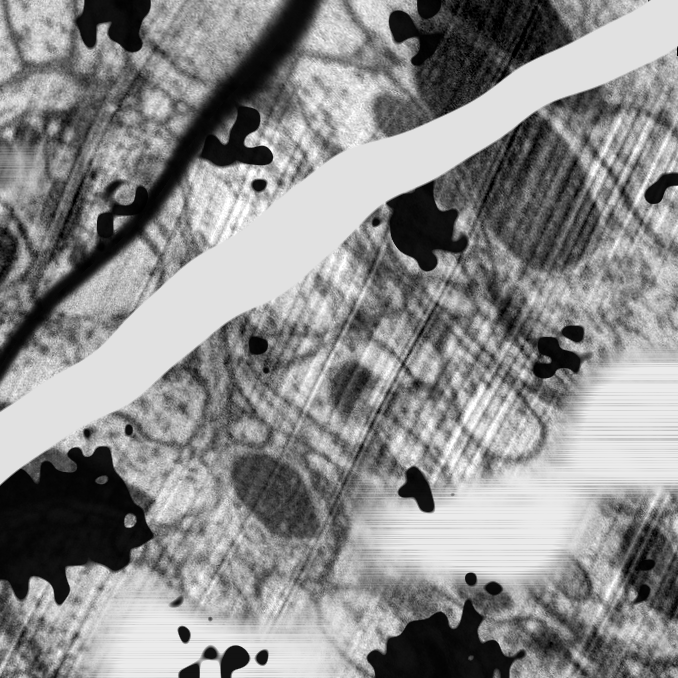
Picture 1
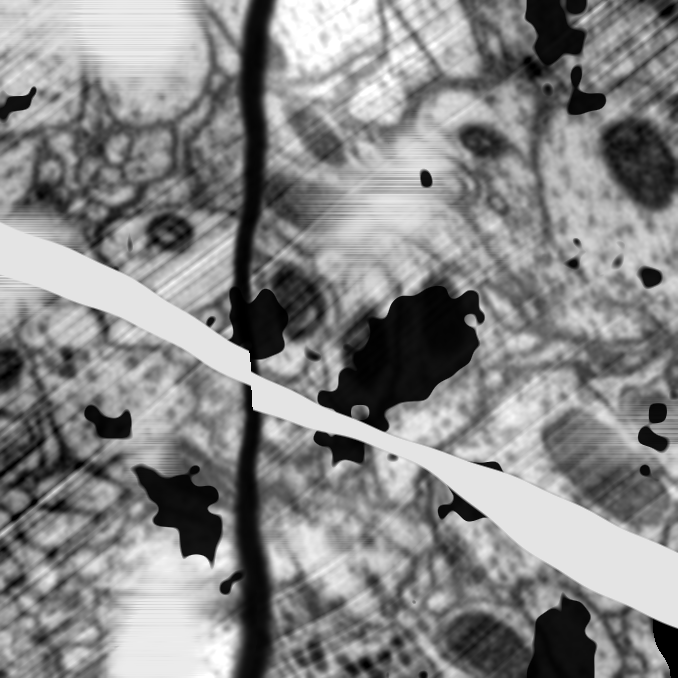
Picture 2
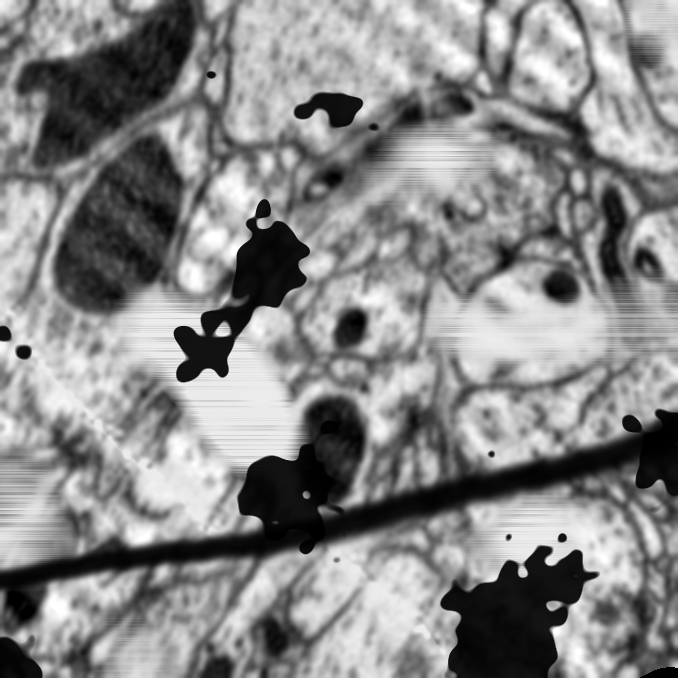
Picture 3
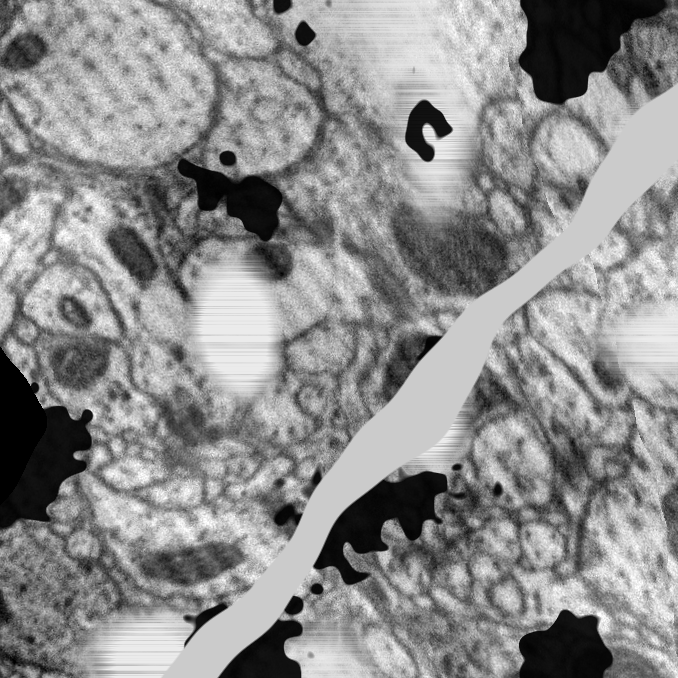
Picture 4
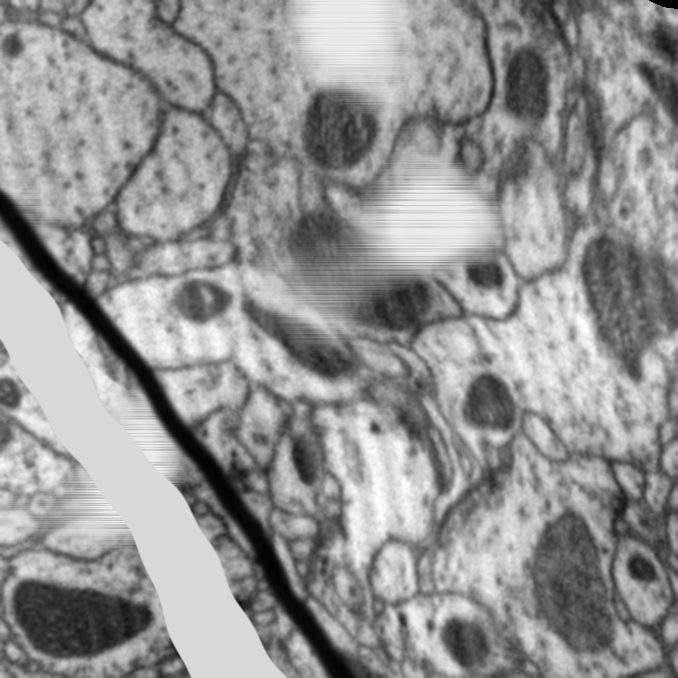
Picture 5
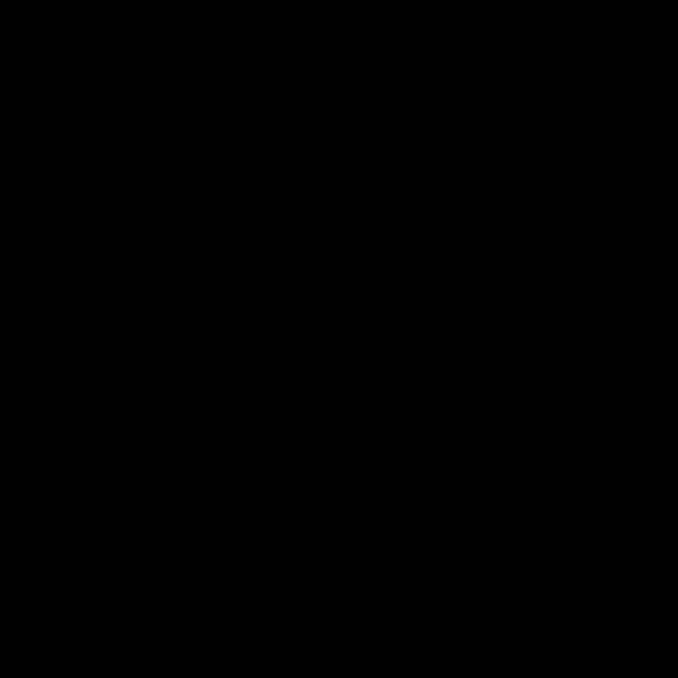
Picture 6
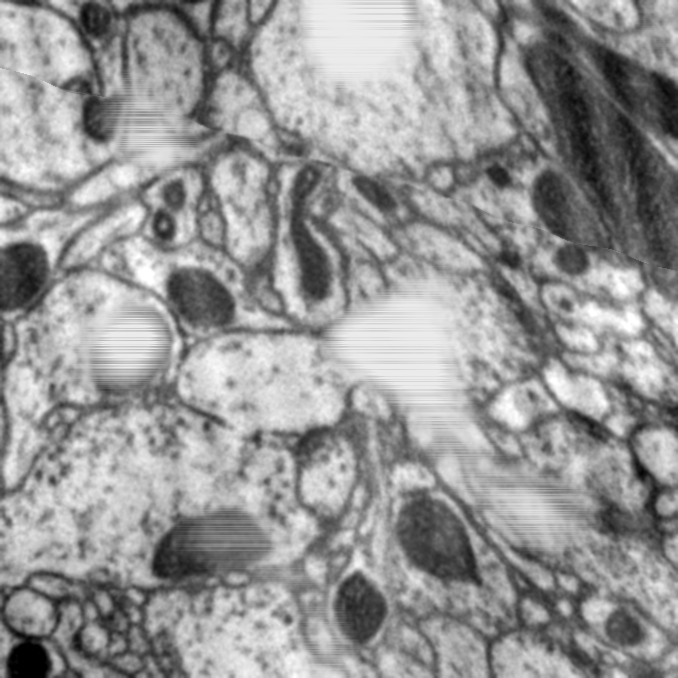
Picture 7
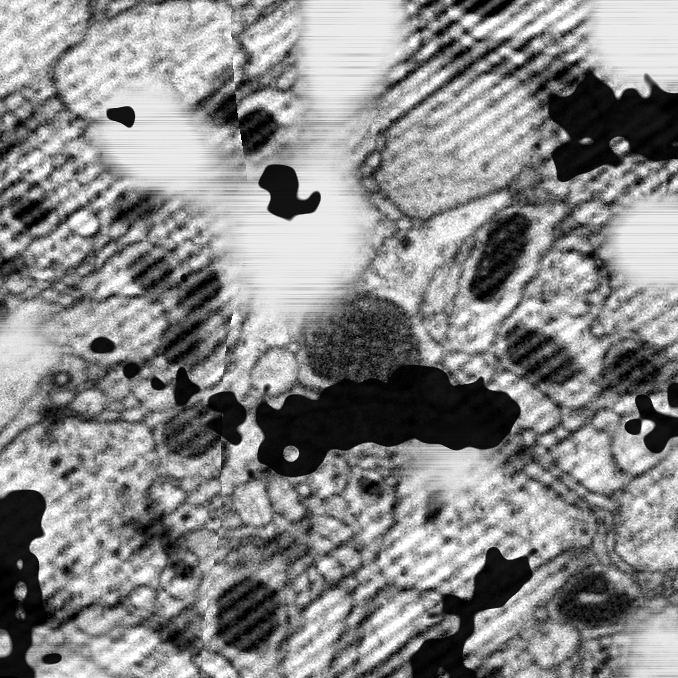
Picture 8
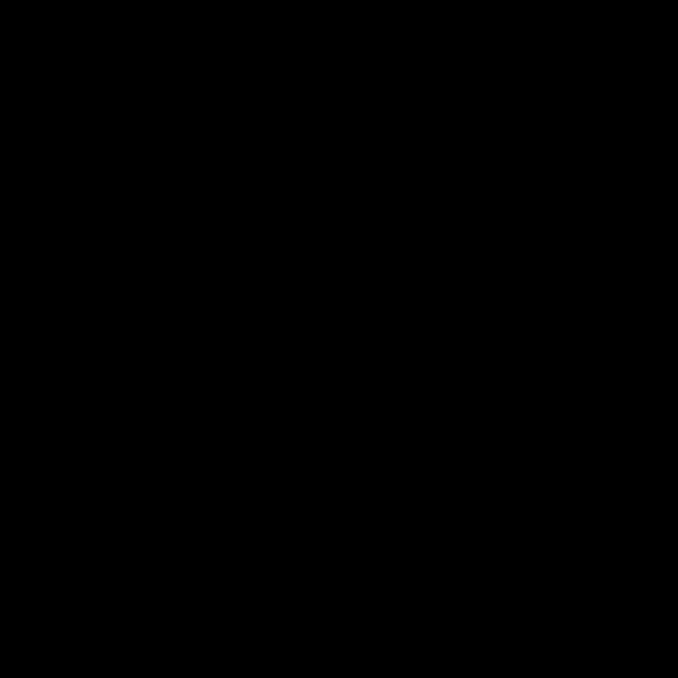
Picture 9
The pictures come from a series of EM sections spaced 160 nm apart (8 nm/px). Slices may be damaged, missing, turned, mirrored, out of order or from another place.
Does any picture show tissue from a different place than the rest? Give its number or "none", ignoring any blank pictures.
8

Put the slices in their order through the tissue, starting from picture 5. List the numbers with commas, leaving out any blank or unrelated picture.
5, 4, 2, 3, 1, 7

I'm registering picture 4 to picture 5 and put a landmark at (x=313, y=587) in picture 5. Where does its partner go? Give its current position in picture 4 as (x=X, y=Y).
(x=442, y=569)

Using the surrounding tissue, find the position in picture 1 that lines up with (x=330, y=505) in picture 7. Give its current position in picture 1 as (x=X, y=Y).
(x=169, y=451)

